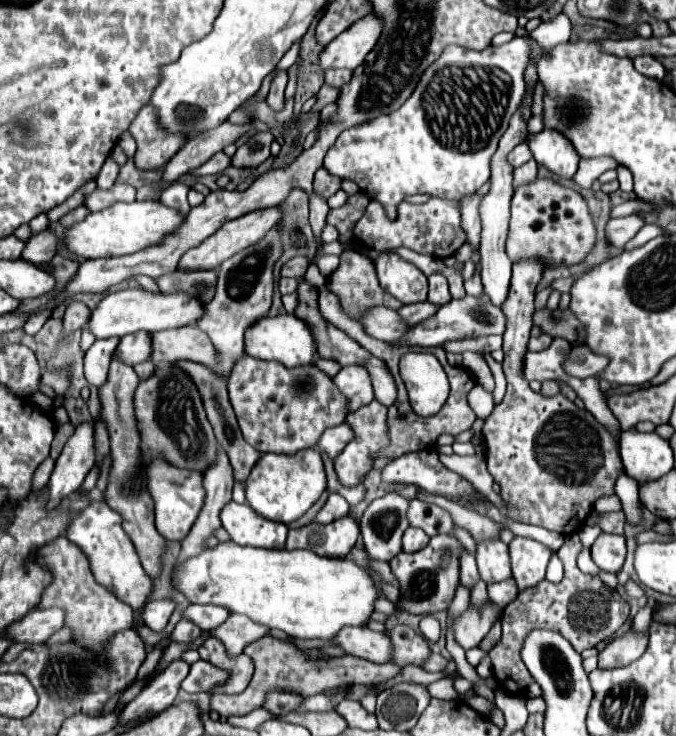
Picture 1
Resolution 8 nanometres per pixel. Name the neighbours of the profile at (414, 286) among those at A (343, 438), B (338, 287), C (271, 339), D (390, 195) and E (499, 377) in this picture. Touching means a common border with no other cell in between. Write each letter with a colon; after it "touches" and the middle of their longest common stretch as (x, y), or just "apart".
A: apart
B: touches (382, 287)
C: apart
D: apart
E: apart

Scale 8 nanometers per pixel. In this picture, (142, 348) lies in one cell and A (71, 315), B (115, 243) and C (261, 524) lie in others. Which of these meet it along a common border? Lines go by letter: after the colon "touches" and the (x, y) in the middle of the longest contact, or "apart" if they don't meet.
A: apart
B: apart
C: apart

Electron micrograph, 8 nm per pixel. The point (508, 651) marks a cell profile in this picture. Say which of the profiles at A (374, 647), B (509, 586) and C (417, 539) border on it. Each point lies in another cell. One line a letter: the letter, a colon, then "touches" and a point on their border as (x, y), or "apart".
A: apart
B: touches (511, 600)
C: apart

